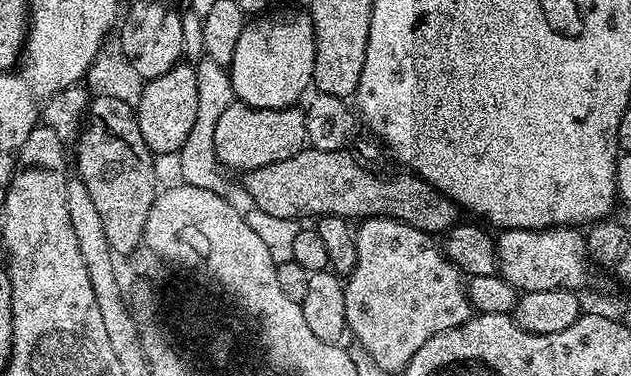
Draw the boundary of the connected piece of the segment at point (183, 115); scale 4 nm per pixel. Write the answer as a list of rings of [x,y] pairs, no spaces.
[[[180,62],[161,74],[161,78],[153,78],[142,85],[143,93],[139,96],[139,104],[134,105],[137,126],[141,126],[141,136],[151,147],[152,153],[160,157],[178,153],[189,132],[193,122],[197,119],[197,74],[195,64]]]

